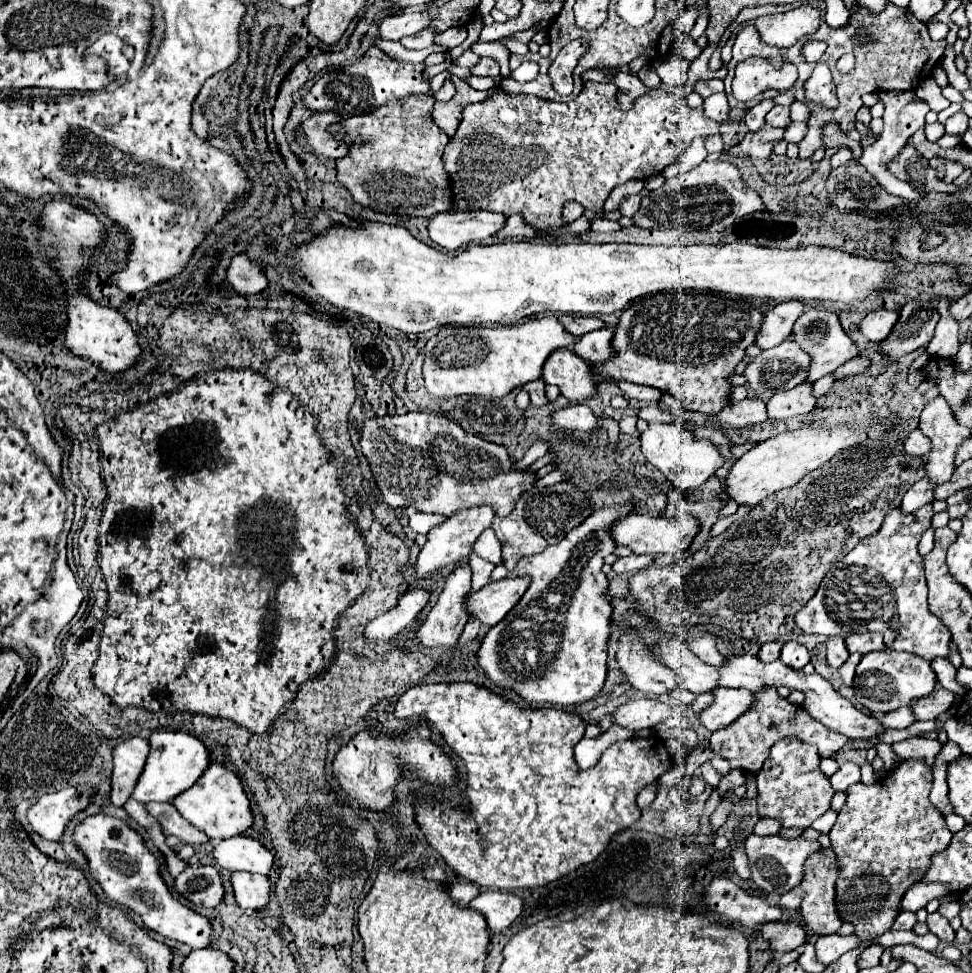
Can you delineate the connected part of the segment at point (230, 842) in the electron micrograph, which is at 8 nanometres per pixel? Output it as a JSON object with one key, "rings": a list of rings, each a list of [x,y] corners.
{"rings":[[[238,835],[220,841],[214,847],[216,865],[228,871],[248,871],[268,875],[272,869],[274,855],[254,837]]]}

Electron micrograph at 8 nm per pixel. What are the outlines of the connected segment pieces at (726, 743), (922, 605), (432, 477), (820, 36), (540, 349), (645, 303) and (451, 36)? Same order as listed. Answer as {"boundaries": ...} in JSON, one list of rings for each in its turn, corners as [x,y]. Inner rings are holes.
{"boundaries":[[[[764,687],[762,691],[756,693],[754,707],[750,707],[730,727],[712,733],[710,749],[722,755],[724,759],[728,759],[732,769],[740,769],[748,775],[756,775],[762,769],[762,763],[766,761],[770,747],[786,735],[798,735],[804,743],[818,745],[820,757],[834,757],[848,743],[846,735],[838,735],[830,727],[818,723],[810,713],[806,713],[804,707],[792,705],[788,699],[782,699],[774,687]]],[[[932,505],[910,515],[898,511],[898,507],[892,509],[874,535],[862,539],[842,561],[830,567],[816,595],[796,613],[798,629],[826,637],[874,631],[884,635],[884,643],[892,651],[908,651],[928,661],[947,658],[952,635],[928,609],[924,563],[918,555],[918,541],[932,527],[932,515]],[[866,569],[878,573],[866,573]]],[[[414,411],[368,419],[362,427],[360,445],[370,461],[384,501],[394,509],[414,505],[424,513],[450,517],[474,505],[492,505],[496,515],[502,517],[508,515],[518,497],[536,483],[536,473],[512,467],[504,445],[466,433],[446,415]]],[[[888,3],[884,13],[872,15],[864,7],[854,7],[854,19],[850,25],[842,29],[832,29],[824,21],[816,33],[808,37],[808,41],[824,41],[826,55],[822,57],[822,63],[826,63],[832,71],[834,85],[837,89],[838,107],[832,111],[832,119],[840,123],[842,131],[850,131],[856,125],[856,111],[862,107],[862,95],[864,93],[880,93],[890,89],[912,89],[918,87],[920,81],[924,81],[934,65],[938,65],[938,59],[944,53],[946,41],[932,41],[928,35],[926,23],[920,23],[908,9],[894,7]],[[852,53],[856,57],[856,67],[852,73],[840,73],[836,69],[836,61],[844,55]]],[[[558,317],[524,319],[516,325],[498,327],[442,327],[424,347],[424,381],[434,397],[482,395],[504,397],[522,385],[542,377],[544,361],[554,349],[572,347],[578,337],[570,335]]],[[[710,291],[646,295],[638,303],[630,303],[620,317],[612,341],[618,355],[594,369],[616,383],[632,381],[670,393],[684,409],[712,417],[728,405],[726,395],[732,385],[726,379],[734,375],[746,347],[754,343],[758,327],[762,327],[762,315],[758,307],[744,299],[730,299]]],[[[465,26],[453,27],[436,36],[434,43],[450,50],[461,45],[467,38],[467,35],[468,32]]]]}

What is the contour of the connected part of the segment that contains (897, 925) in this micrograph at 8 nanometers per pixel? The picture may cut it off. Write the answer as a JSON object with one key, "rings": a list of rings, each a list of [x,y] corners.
{"rings":[[[902,911],[898,917],[896,917],[896,921],[894,921],[894,927],[892,927],[892,931],[912,931],[912,927],[916,925],[916,913],[912,913],[912,911]]]}

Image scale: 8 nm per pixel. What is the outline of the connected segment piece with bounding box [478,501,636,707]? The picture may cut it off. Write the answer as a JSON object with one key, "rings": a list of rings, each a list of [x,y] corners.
{"rings":[[[634,501],[602,507],[594,511],[582,525],[572,529],[560,543],[550,545],[538,555],[530,555],[518,561],[518,565],[514,567],[514,575],[530,575],[532,583],[518,605],[486,633],[478,651],[478,663],[494,683],[514,689],[528,703],[548,703],[554,707],[578,705],[598,695],[608,671],[606,649],[612,615],[610,601],[608,597],[604,597],[604,593],[608,591],[608,581],[602,573],[602,567],[604,557],[616,549],[614,539],[610,539],[610,527],[614,525],[614,519],[624,519],[634,511]]]}

